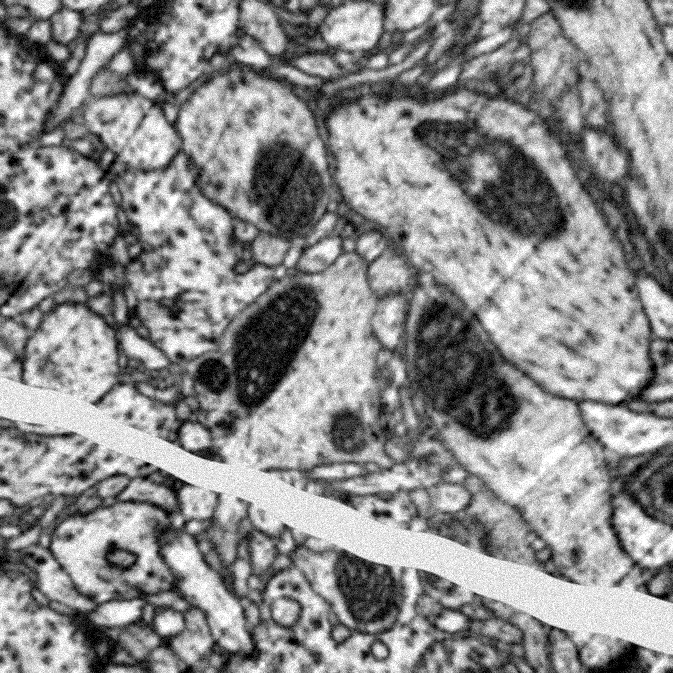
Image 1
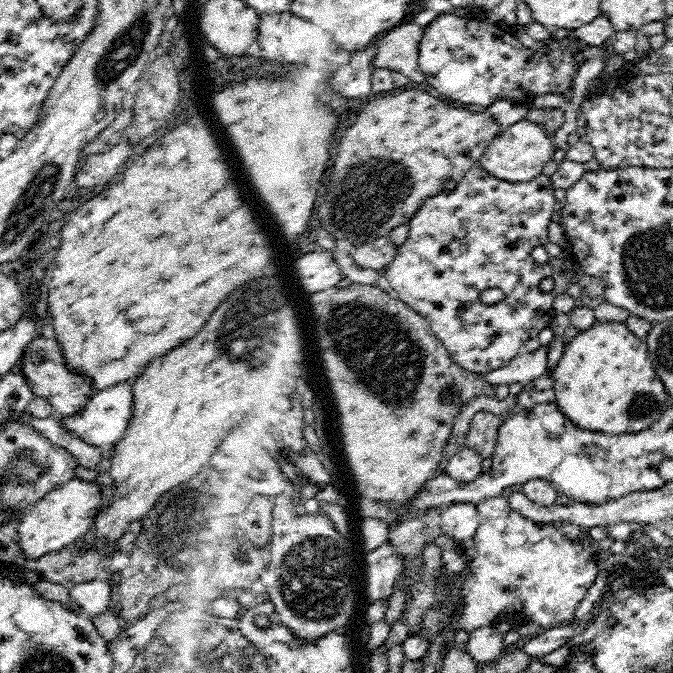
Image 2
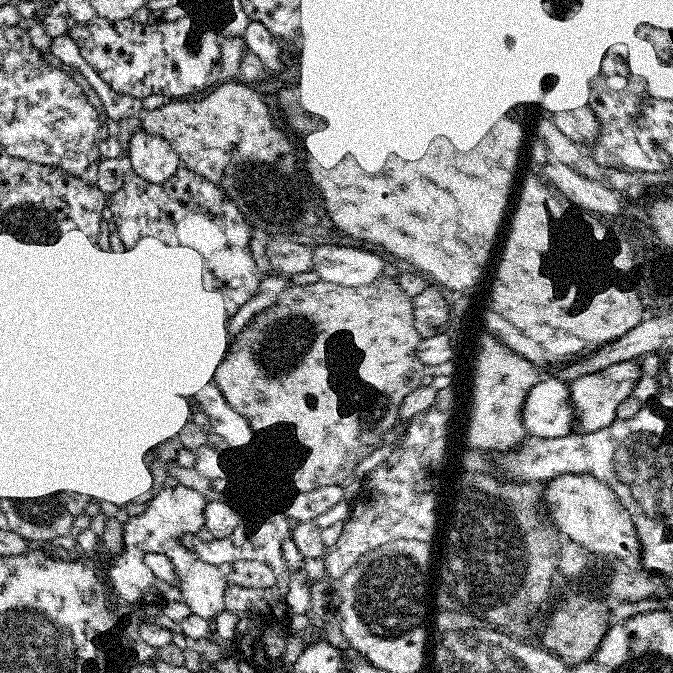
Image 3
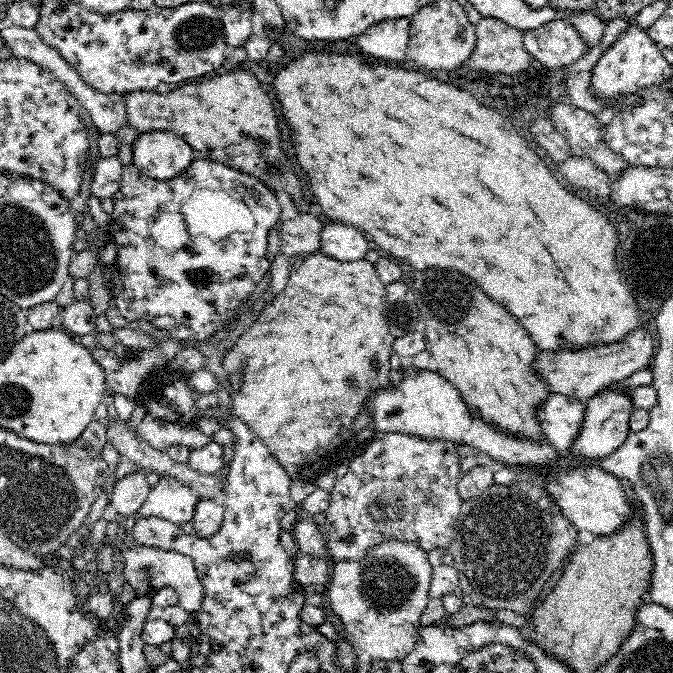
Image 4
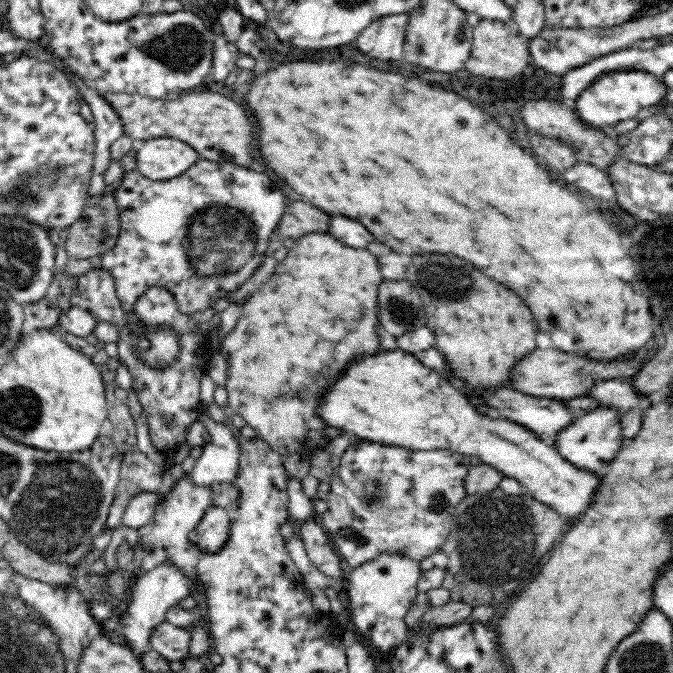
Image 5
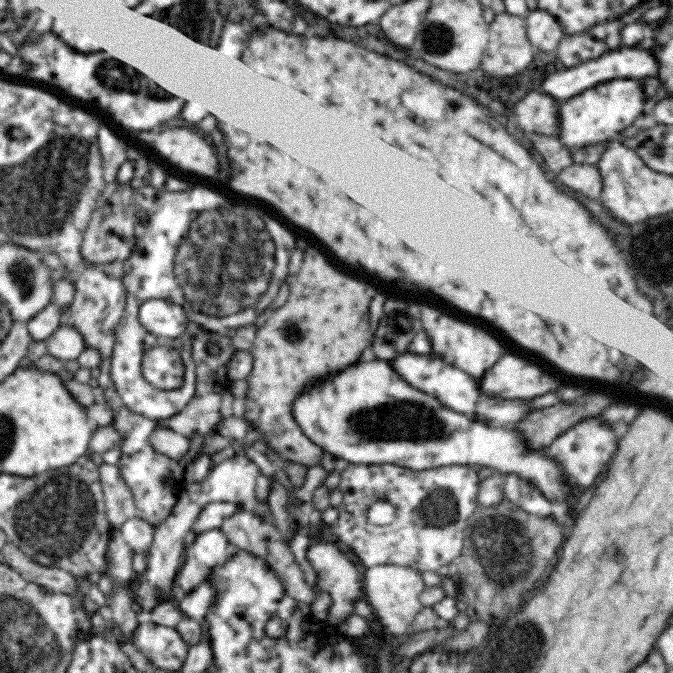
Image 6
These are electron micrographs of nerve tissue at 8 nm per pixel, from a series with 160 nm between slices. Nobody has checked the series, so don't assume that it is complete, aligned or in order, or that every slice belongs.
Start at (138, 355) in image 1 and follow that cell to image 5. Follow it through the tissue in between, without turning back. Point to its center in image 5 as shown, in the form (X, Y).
(268, 640)

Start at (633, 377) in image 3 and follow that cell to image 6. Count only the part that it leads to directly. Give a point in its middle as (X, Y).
(585, 449)

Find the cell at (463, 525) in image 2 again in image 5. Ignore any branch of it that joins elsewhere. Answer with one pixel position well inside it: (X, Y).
(216, 526)

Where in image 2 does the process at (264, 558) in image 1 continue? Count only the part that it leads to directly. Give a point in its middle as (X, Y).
(375, 574)

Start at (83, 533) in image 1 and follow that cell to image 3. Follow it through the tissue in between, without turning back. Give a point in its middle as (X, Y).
(201, 588)

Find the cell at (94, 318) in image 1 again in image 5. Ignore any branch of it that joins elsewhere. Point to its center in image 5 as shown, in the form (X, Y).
(51, 396)

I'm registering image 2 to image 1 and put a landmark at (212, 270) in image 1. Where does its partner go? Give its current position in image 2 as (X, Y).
(460, 267)

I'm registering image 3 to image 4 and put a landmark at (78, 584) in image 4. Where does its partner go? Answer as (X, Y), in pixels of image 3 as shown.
(104, 580)

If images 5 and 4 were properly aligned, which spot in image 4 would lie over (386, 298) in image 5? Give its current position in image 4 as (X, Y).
(390, 302)

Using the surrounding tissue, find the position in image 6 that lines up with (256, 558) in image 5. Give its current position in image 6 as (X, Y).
(245, 569)

